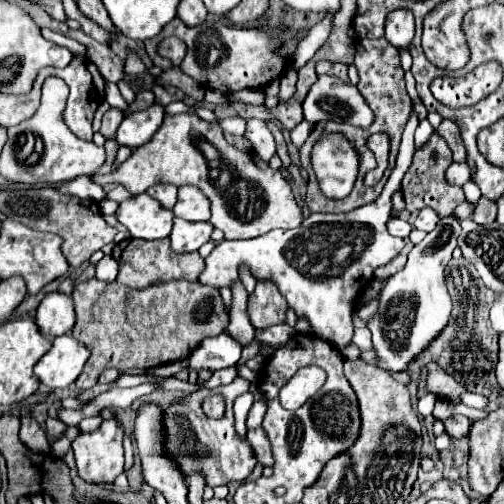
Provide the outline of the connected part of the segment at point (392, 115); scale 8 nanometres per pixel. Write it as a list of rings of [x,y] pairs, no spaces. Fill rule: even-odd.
[[[379,38],[379,40],[357,40],[357,42],[355,42],[355,46],[357,46],[355,66],[357,66],[357,72],[359,72],[357,88],[359,88],[359,92],[363,94],[363,98],[367,100],[367,104],[373,108],[373,112],[375,112],[375,124],[373,124],[373,126],[369,126],[369,128],[365,128],[365,130],[361,130],[359,127],[347,124],[347,122],[339,124],[340,122],[333,122],[333,120],[327,121],[326,126],[323,126],[323,124],[315,124],[315,128],[313,128],[313,132],[309,134],[307,142],[299,148],[301,166],[303,166],[303,168],[307,170],[307,173],[309,173],[309,182],[305,200],[311,212],[343,212],[341,208],[357,208],[357,206],[361,206],[361,204],[369,204],[369,202],[373,202],[373,200],[381,194],[381,190],[383,190],[386,180],[391,174],[393,166],[395,166],[401,137],[412,110],[412,100],[408,96],[405,88],[403,68],[401,68],[401,64],[399,64],[399,52],[397,52],[397,48],[393,48],[393,46],[391,46],[385,38]],[[401,93],[405,93],[406,96],[401,96]],[[321,132],[341,132],[345,134],[347,138],[351,138],[351,142],[353,142],[355,146],[359,146],[359,150],[361,150],[361,156],[363,156],[363,158],[361,158],[361,166],[356,181],[357,188],[353,188],[353,190],[351,190],[351,194],[349,194],[345,200],[325,200],[325,196],[321,194],[318,184],[312,184],[313,182],[316,183],[317,180],[309,158],[309,150],[313,148],[313,142],[321,136]],[[375,132],[385,132],[391,137],[390,163],[389,168],[385,170],[383,176],[384,181],[379,181],[375,184],[375,186],[371,186],[371,188],[369,188],[369,186],[365,186],[365,182],[363,182],[363,180],[365,178],[365,174],[375,167],[375,158],[373,156],[373,152],[367,148],[367,140],[369,140],[369,136],[371,136],[371,134],[375,134]],[[339,204],[345,204],[345,206],[339,206]]]

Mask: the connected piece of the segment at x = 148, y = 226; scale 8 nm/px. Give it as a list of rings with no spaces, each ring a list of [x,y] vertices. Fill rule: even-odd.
[[[137,194],[123,200],[115,216],[129,230],[131,238],[141,240],[161,240],[169,236],[173,226],[173,212],[159,206],[149,194]]]

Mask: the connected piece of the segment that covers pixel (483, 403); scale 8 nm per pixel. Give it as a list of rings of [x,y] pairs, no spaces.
[[[468,391],[461,395],[461,402],[468,407],[479,410],[484,410],[488,404],[488,400],[485,397]]]

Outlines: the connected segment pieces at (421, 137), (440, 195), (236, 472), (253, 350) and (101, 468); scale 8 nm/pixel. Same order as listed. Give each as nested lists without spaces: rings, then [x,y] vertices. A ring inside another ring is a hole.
[[[423,118],[421,122],[419,122],[419,126],[417,126],[417,132],[415,132],[415,144],[417,146],[421,146],[427,138],[429,138],[429,134],[433,132],[433,128],[431,128],[431,124],[429,124],[429,120],[427,118]]]
[[[437,132],[431,134],[431,138],[423,144],[423,148],[415,150],[413,166],[409,166],[409,172],[403,176],[403,184],[401,184],[401,192],[403,192],[403,198],[407,202],[409,212],[417,212],[423,206],[433,206],[435,212],[443,218],[443,216],[451,216],[453,210],[465,200],[463,188],[455,186],[455,184],[449,184],[447,178],[445,178],[445,170],[451,166],[451,162],[453,162],[451,160],[451,150],[449,150],[447,142]],[[433,152],[437,154],[435,158],[431,158]],[[415,168],[433,168],[433,174],[423,172],[423,170],[415,170]]]
[[[237,376],[227,386],[219,386],[213,390],[203,388],[199,392],[185,396],[183,400],[173,402],[171,406],[167,406],[163,410],[163,448],[165,448],[167,458],[171,458],[177,464],[177,468],[181,470],[181,474],[185,478],[191,474],[201,474],[205,478],[205,484],[209,488],[215,488],[221,484],[229,484],[233,480],[243,482],[253,472],[253,466],[257,464],[255,454],[247,442],[239,440],[239,436],[235,434],[235,428],[233,428],[233,402],[237,396],[241,396],[245,390],[249,390],[247,388],[249,384],[251,382]],[[211,394],[225,396],[227,410],[221,420],[211,420],[201,410],[203,396],[211,396]]]
[[[253,340],[253,342],[251,342],[251,344],[247,344],[247,346],[243,346],[241,358],[237,365],[244,365],[249,358],[257,356],[257,354],[259,354],[259,350],[261,350],[261,346],[259,346],[259,342],[257,342],[257,340]]]
[[[103,420],[103,424],[89,434],[79,434],[73,440],[77,472],[83,480],[95,484],[111,484],[123,472],[123,428],[117,420]]]

